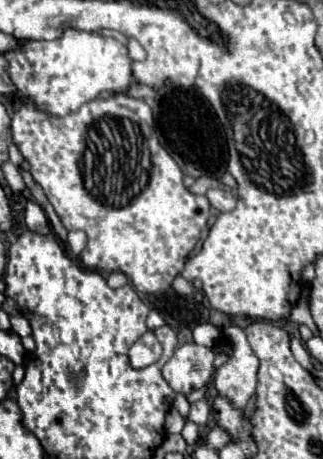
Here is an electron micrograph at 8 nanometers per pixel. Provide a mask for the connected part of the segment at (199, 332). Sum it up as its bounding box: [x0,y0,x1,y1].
[193,323,221,349]

